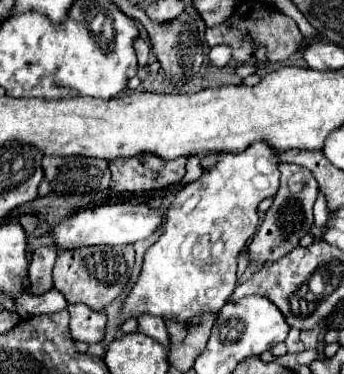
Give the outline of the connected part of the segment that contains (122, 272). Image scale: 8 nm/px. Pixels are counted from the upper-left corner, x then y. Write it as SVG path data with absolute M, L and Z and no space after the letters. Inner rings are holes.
M116 245L116 247L82 247L76 251L58 251L54 265L54 289L58 289L68 303L84 303L96 311L102 311L110 305L126 287L134 267L134 247Z

